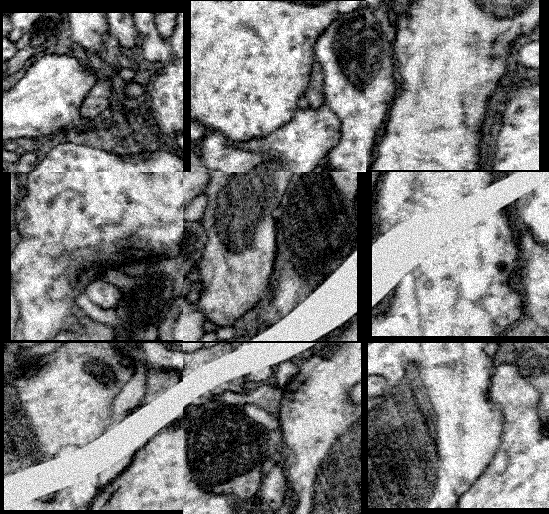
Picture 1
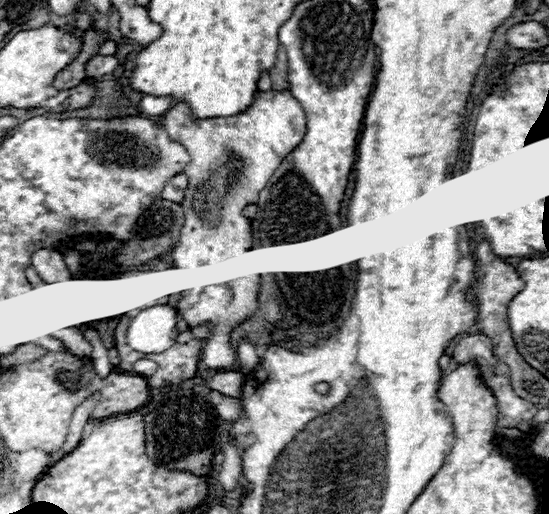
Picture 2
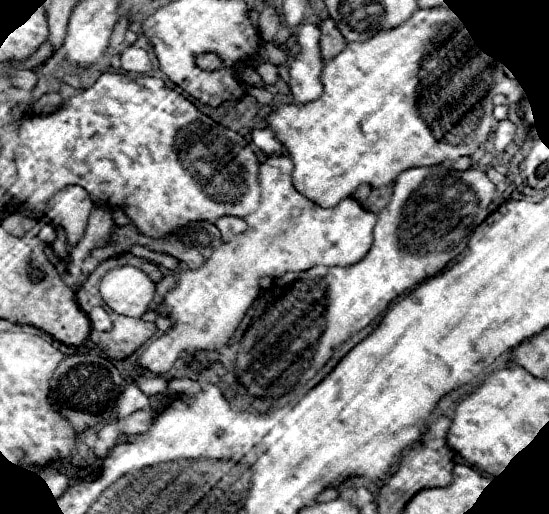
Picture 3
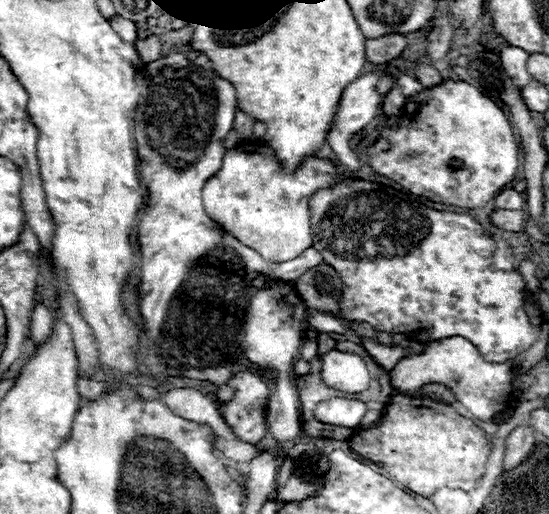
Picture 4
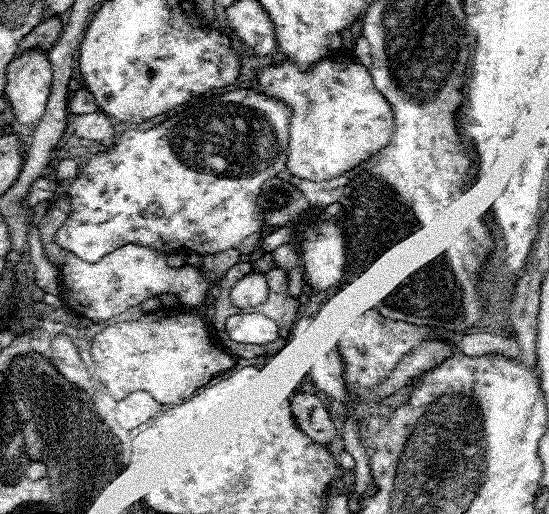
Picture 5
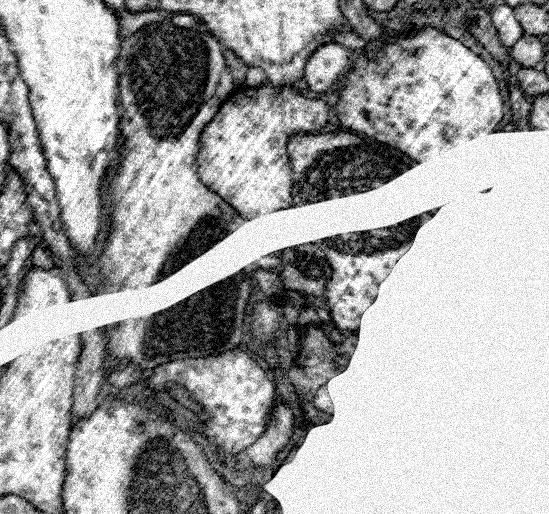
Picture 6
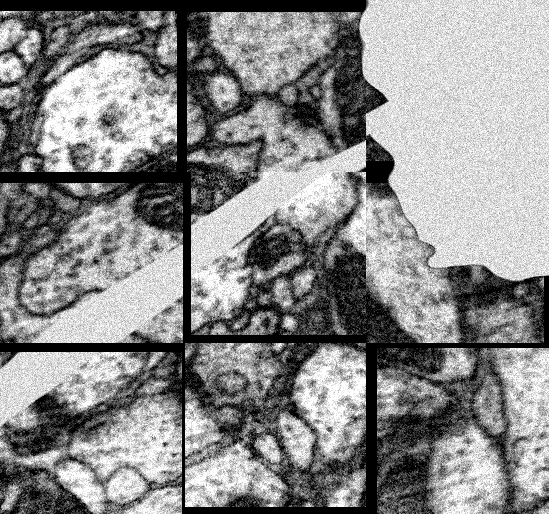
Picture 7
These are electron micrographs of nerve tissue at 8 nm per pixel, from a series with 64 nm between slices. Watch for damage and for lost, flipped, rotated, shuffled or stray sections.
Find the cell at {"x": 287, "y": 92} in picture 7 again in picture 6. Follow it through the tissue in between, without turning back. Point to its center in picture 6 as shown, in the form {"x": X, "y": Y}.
{"x": 253, "y": 77}

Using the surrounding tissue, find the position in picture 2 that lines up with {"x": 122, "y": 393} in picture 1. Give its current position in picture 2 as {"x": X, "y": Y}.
{"x": 83, "y": 402}

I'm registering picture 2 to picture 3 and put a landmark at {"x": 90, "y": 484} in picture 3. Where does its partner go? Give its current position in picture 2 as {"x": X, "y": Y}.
{"x": 248, "y": 501}

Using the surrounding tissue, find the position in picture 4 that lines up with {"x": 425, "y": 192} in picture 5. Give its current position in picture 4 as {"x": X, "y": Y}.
{"x": 170, "y": 266}

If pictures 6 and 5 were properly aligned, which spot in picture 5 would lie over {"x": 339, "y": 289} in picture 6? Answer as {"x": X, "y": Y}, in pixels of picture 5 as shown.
{"x": 255, "y": 215}

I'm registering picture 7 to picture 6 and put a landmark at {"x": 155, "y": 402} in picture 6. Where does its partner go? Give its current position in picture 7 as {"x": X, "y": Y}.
{"x": 418, "y": 410}

